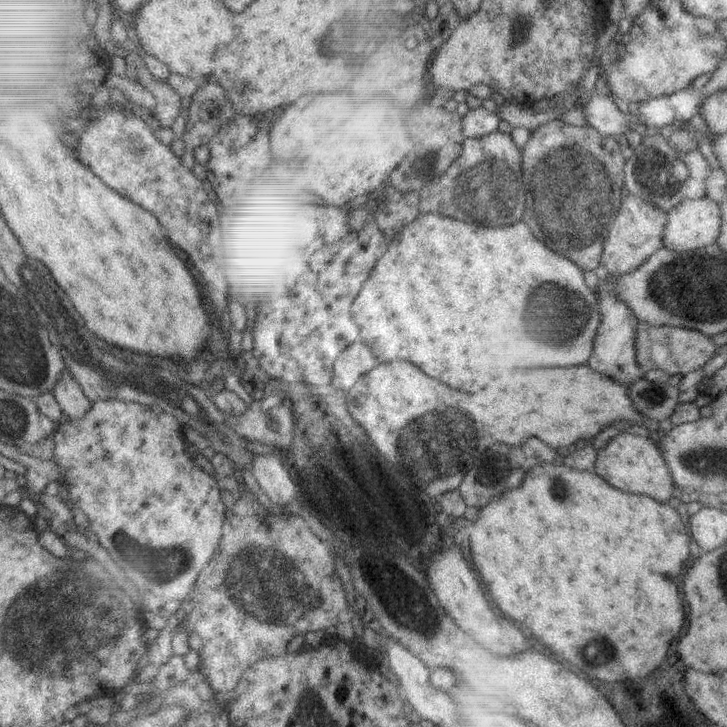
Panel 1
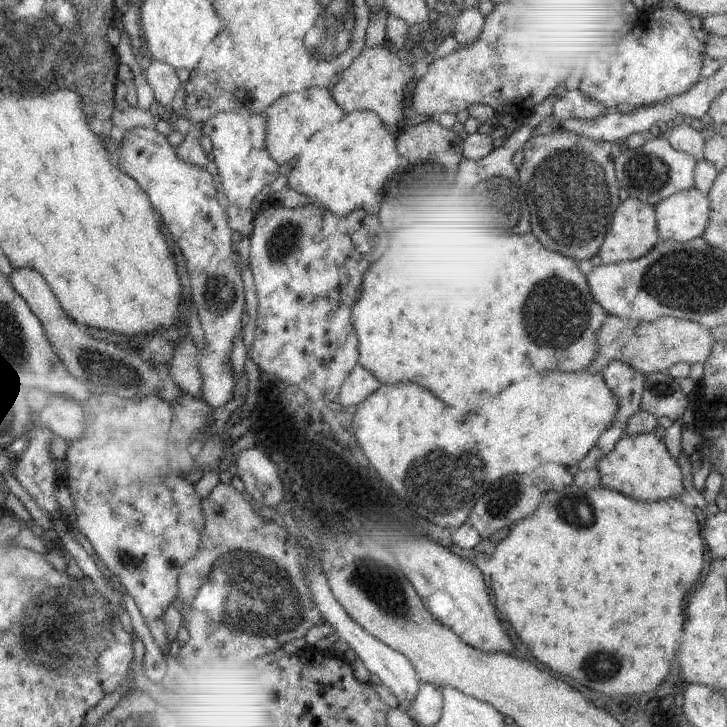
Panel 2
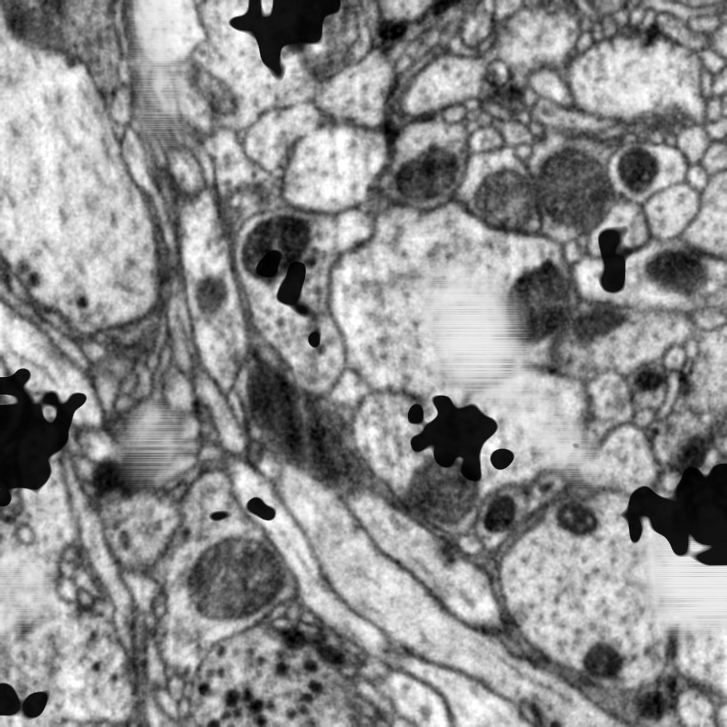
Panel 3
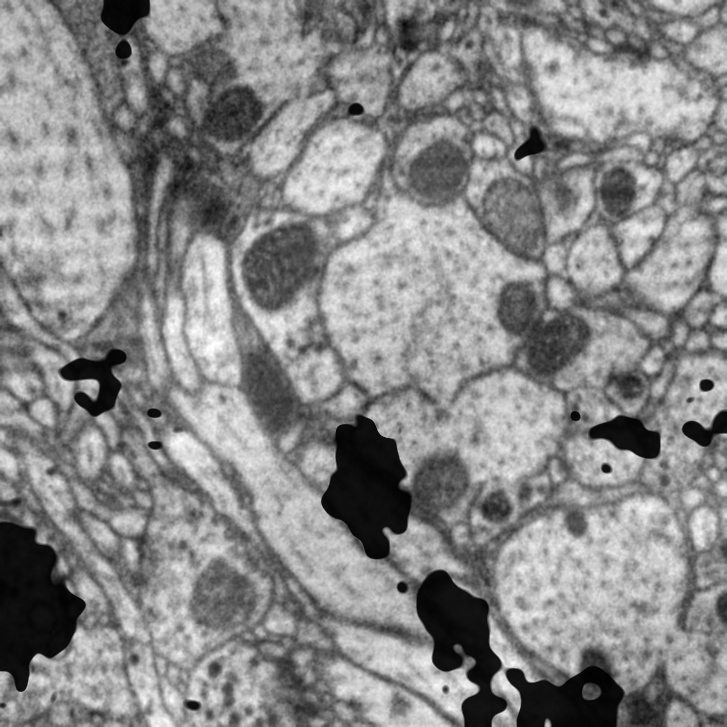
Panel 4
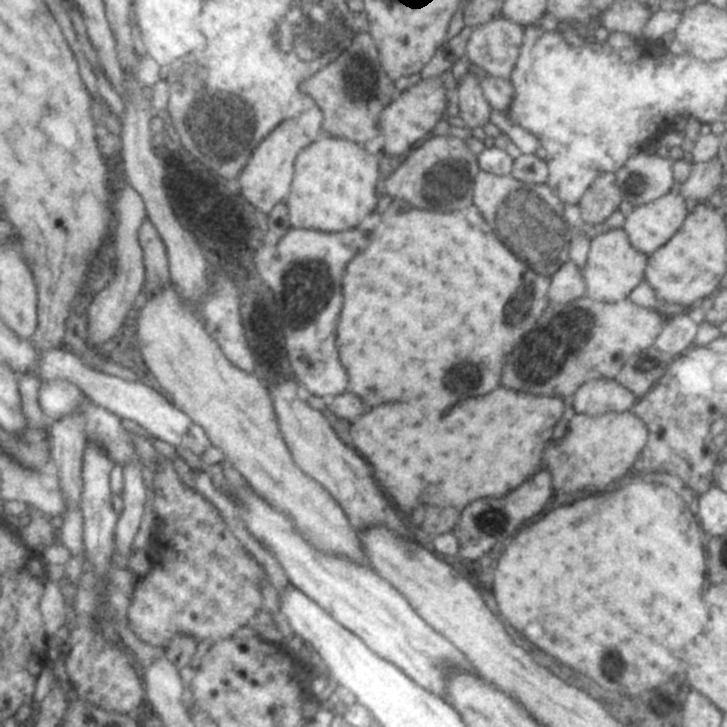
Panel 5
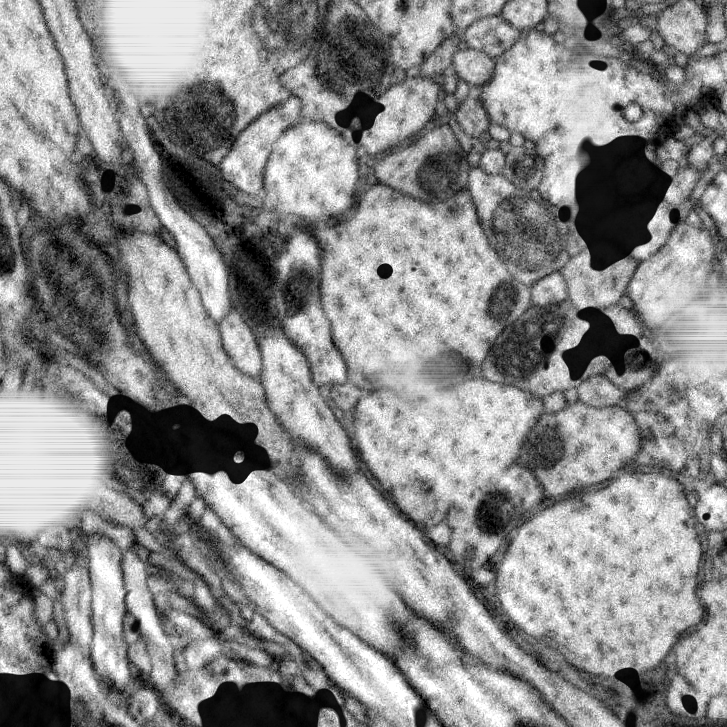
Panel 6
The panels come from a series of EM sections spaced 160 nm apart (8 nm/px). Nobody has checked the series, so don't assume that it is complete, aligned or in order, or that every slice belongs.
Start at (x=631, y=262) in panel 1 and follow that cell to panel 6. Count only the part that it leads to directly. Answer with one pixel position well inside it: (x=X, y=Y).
(x=596, y=279)

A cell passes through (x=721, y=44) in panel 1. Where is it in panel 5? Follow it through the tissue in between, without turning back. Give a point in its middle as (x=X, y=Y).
(x=594, y=107)

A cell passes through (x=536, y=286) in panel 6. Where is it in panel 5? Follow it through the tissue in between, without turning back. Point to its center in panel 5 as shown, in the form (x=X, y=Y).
(x=567, y=285)

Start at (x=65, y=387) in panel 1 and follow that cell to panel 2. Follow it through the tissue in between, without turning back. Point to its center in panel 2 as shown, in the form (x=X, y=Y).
(x=64, y=416)

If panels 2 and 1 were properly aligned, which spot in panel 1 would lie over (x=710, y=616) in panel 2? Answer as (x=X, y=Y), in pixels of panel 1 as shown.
(x=704, y=605)

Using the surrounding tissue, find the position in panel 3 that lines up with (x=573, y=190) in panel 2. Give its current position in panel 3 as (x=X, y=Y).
(x=574, y=181)

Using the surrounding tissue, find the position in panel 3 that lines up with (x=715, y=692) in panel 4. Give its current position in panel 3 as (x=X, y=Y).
(x=723, y=676)

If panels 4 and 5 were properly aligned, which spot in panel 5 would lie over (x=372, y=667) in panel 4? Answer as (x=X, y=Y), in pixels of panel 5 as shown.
(x=381, y=662)

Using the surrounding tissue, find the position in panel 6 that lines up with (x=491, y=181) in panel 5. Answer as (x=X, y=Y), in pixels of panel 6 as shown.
(x=484, y=177)

